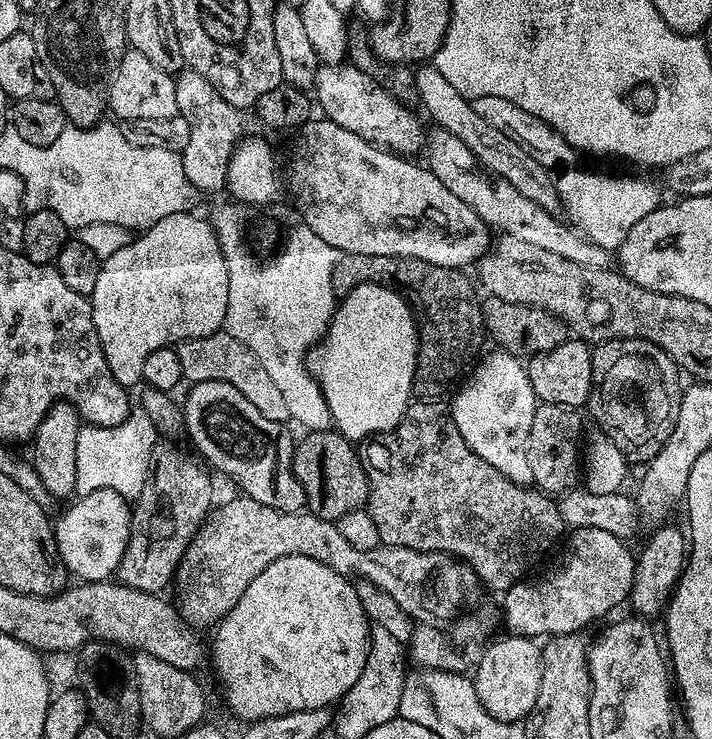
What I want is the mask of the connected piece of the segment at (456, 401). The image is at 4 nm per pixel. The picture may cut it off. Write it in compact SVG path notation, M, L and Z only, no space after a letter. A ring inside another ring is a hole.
M503 350L492 351L496 352L490 353L480 365L477 363L471 369L472 377L466 382L464 380L455 389L456 397L450 400L450 411L458 426L458 434L462 434L466 446L470 446L470 450L474 450L474 454L478 454L478 458L490 462L490 466L494 466L494 470L498 470L498 474L506 474L506 478L510 478L510 482L528 486L533 481L529 461L526 459L527 438L530 435L530 426L533 423L538 401L530 386L528 369L522 363L521 357Z

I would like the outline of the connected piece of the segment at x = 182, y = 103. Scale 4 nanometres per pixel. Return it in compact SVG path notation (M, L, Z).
M184 70L175 77L178 94L178 114L190 122L190 142L186 142L184 151L180 153L182 166L186 170L186 178L201 193L216 192L228 183L228 167L232 152L241 140L245 139L244 116L241 109L230 106L202 74Z

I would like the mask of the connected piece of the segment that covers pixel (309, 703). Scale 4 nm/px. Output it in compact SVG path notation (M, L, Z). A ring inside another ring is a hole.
M287 556L270 562L270 566L266 566L266 570L262 570L262 574L258 574L254 582L250 582L250 586L246 586L242 598L238 598L238 602L224 615L215 632L216 641L211 641L210 644L210 660L214 668L216 664L216 672L220 675L220 684L224 687L224 700L238 719L251 722L265 720L271 716L291 716L293 712L313 712L340 702L362 675L371 648L372 629L368 615L362 610L356 584L349 577L330 570L330 566L322 566L322 562L314 562L314 558Z

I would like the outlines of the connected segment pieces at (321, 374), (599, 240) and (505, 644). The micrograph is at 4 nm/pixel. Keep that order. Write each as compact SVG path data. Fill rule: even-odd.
M371 283L350 290L350 294L335 305L328 330L315 347L308 349L306 363L325 396L335 431L353 442L363 442L389 432L405 419L408 406L414 400L413 384L418 358L419 334L412 306L395 287Z
M576 170L565 171L563 173L564 180L557 179L555 181L556 191L560 197L563 211L568 211L567 219L598 246L609 250L619 249L626 234L630 234L630 230L634 230L634 225L642 222L642 218L646 218L646 214L661 207L660 192L648 180L639 180L636 176L603 176L600 172L572 171Z
M504 634L485 650L476 668L474 683L482 706L495 720L520 722L531 717L536 710L543 669L542 648L533 637Z

